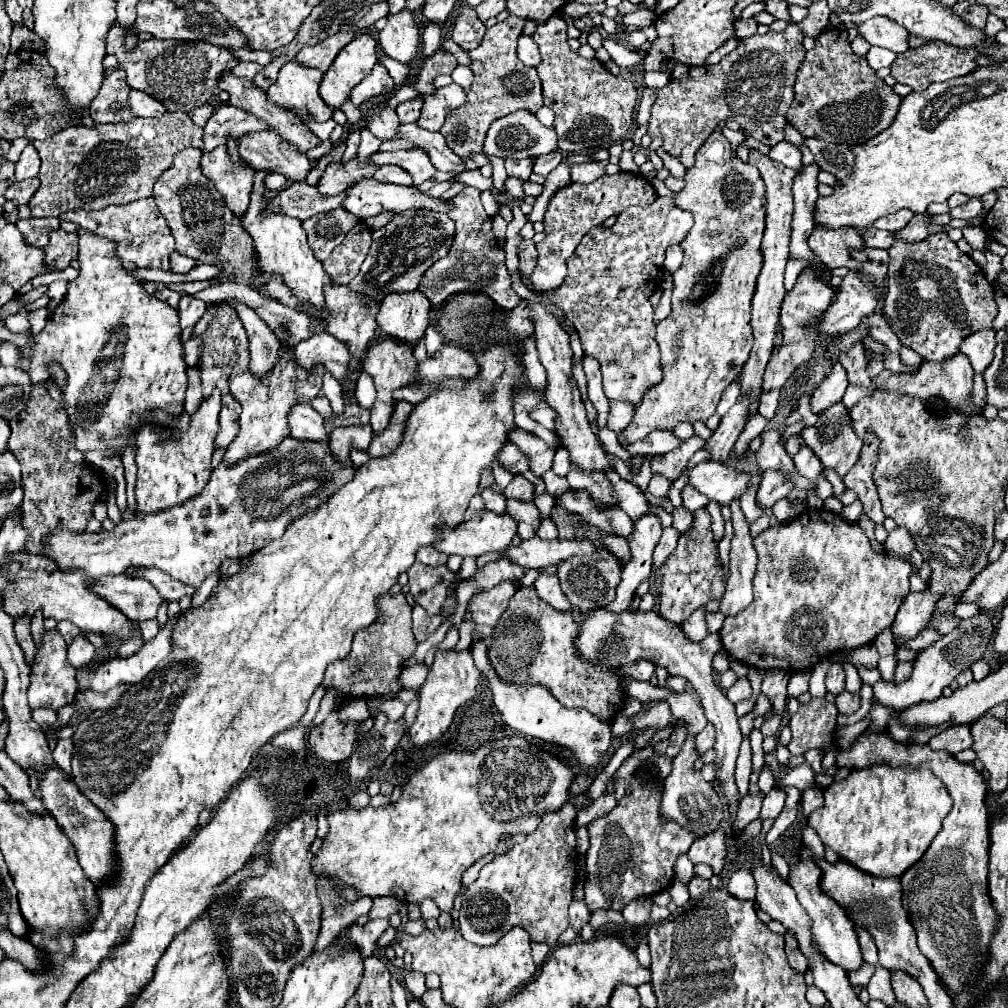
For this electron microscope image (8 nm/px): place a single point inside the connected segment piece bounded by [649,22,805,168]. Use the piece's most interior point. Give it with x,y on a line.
752,87

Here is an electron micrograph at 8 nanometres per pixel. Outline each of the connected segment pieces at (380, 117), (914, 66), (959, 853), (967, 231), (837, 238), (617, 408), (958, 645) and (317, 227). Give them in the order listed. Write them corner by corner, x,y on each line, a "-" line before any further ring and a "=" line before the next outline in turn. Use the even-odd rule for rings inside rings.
379,108
377,112
373,112
369,118
365,118
367,128
379,138
379,140
395,140
399,138
397,130
401,126
401,120
397,116
395,110
389,108
=
929,42
921,48
909,48
903,54
897,54
895,62
891,64
891,74
898,83
909,85
915,92
922,92
933,82
943,82
955,76
965,76
971,70
977,68
975,56
979,54
979,48
955,48
945,42
=
837,730
833,740
823,746
823,754
829,748
837,748
837,768
865,768
871,764
889,766
913,766
929,768
947,788
953,798
953,810
943,820
943,828
925,852
925,856
913,864
903,876
903,906
909,912
911,924
917,930
917,942
921,952
929,958
933,970
941,976
945,988
955,998
965,984
981,978
981,970
989,958
989,942
995,934
997,912
991,906
987,894
987,848
989,848
989,820
985,804
985,780
973,764
961,764
947,752
933,752
927,744
895,742
891,736
877,732
863,732
849,750
843,750
837,742
=
966,227
962,228
963,237
973,249
983,252
988,250
986,245
987,234
982,227
=
815,228
809,236
811,250
823,260
823,264
833,270
845,266
849,270
859,268
861,262
851,258
851,250
863,250
865,242
855,228
841,228
841,230
827,230
=
611,404
611,416
609,416
607,426
619,434
631,422
633,412
635,408
631,404
=
979,612
973,618
961,620
959,626
951,634
943,636
941,640
933,642
929,648
925,648
917,654
917,658
913,660
915,662
913,674
907,682
895,684
895,682
879,680
873,684
873,696
883,706
895,708
895,710
903,710
903,708
909,708
911,704
919,704
919,702
937,700
941,696
943,688
949,686
959,672
967,670
973,662
977,662
983,656
983,652
991,644
991,636
995,636
995,624
987,612
=
335,208
329,212
315,214
303,220
303,228
309,236
309,244
319,260
325,260
335,246
343,242
343,236
355,226
357,216
347,212
345,208

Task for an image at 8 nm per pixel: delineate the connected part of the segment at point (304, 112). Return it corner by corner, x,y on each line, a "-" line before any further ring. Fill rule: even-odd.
291,60
281,68
277,82
267,90
267,94
269,100
281,108
295,108
307,120
325,122
333,116
333,110
327,108
319,96
321,80
323,72

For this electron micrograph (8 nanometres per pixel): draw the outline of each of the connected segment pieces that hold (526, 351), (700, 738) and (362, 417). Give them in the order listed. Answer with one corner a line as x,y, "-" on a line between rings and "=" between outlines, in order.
535,335
527,337
523,344
523,360
522,363
525,367
525,374
527,375
528,381
531,383
533,388
537,388
541,393
545,391
545,369
543,368
536,348
=
707,724
707,726
695,736
695,750
697,750
697,754
701,756
701,754
705,754
707,750
711,750
713,744
715,744
715,730
713,730
711,724
=
347,404
343,416
335,416
325,422
327,422
329,432
333,432
339,426
367,426
369,424
369,410
365,410
357,404

